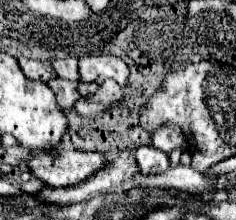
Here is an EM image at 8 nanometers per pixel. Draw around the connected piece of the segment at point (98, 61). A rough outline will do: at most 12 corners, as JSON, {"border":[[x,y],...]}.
{"border":[[116,56],[80,60],[80,82],[112,78],[124,88],[128,66]]}

